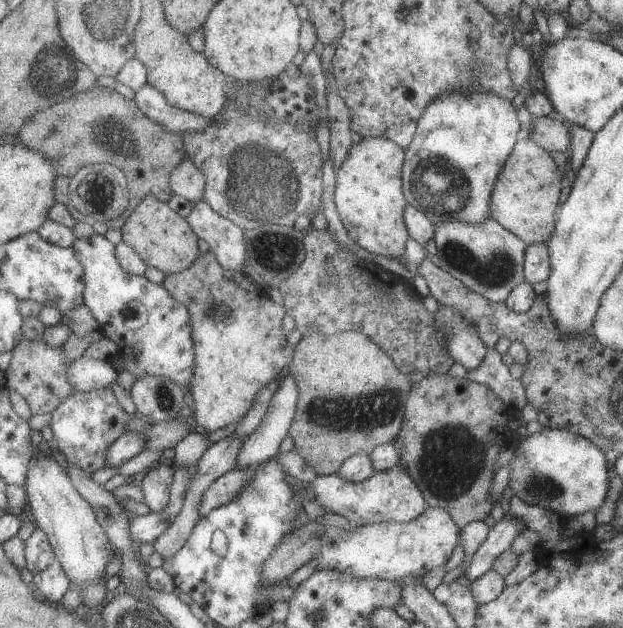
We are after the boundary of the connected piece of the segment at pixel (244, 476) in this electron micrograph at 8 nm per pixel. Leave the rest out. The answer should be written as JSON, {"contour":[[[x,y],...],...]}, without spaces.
{"contour":[[[237,467],[221,476],[215,484],[204,493],[200,503],[200,517],[204,518],[214,509],[227,505],[240,496],[256,476],[255,469]]]}

